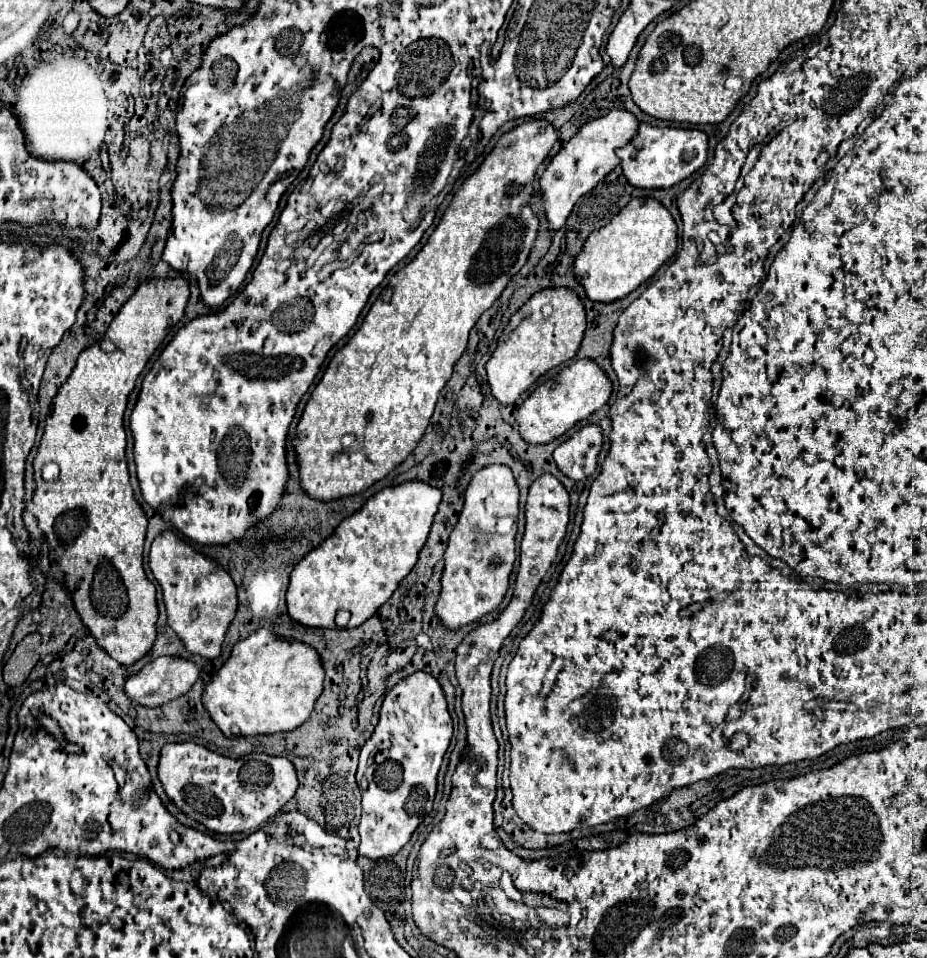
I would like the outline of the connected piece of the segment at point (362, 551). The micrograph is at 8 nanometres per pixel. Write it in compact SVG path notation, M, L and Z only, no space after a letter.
M407 481L375 493L293 569L287 589L289 615L307 627L335 627L339 609L351 611L347 627L373 617L417 563L441 497L441 491L425 481Z

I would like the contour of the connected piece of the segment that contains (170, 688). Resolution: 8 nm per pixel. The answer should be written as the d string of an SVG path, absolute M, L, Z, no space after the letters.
M159 657L151 663L147 663L137 675L131 675L125 683L125 693L133 703L139 703L143 707L161 707L181 695L185 695L191 685L197 681L199 677L199 667L191 661L185 661L181 657Z

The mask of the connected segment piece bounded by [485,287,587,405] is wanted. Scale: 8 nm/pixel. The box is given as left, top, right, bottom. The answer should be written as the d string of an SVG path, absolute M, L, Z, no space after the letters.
M551 287L551 289L543 289L539 293L535 293L511 319L509 325L503 331L503 339L499 341L497 349L493 351L491 359L487 361L485 369L487 369L487 377L489 377L489 389L493 393L493 397L501 403L501 405L515 405L515 401L521 397L523 391L527 391L543 373L547 373L549 369L569 361L581 347L583 341L583 333L587 327L587 319L585 319L585 307L579 299L579 295L569 289L569 287Z

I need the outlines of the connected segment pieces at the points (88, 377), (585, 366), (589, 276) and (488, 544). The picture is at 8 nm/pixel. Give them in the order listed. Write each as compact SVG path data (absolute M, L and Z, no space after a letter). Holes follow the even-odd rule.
M151 279L143 283L133 297L121 307L109 325L103 343L95 343L85 349L71 377L59 387L53 399L51 411L45 419L45 433L41 437L33 473L35 473L35 493L33 493L33 517L43 531L49 545L49 559L57 563L63 571L65 589L79 613L83 625L97 639L97 645L107 651L111 659L119 665L133 665L149 653L157 637L157 599L155 585L147 579L143 571L143 543L147 533L147 515L143 507L135 501L129 483L127 459L125 459L125 429L123 413L127 407L129 393L135 387L137 377L145 369L151 355L167 337L167 329L177 325L185 315L185 305L189 299L189 285L185 279ZM55 461L61 469L59 479L49 485L41 477L45 463Z
M579 359L559 371L555 377L541 383L519 407L517 429L527 443L549 443L569 431L575 423L587 419L601 409L613 393L613 383L593 359Z
M651 197L633 199L609 225L597 229L577 255L573 273L591 301L613 303L643 285L677 249L677 225L673 215Z
M487 465L473 475L465 491L465 505L445 549L445 569L435 615L443 627L457 631L493 613L503 603L515 563L515 533L519 515L519 487L507 465Z

